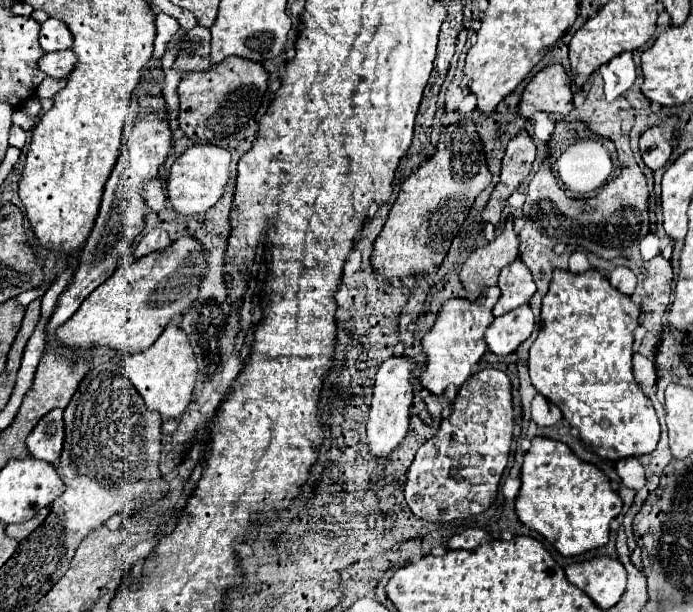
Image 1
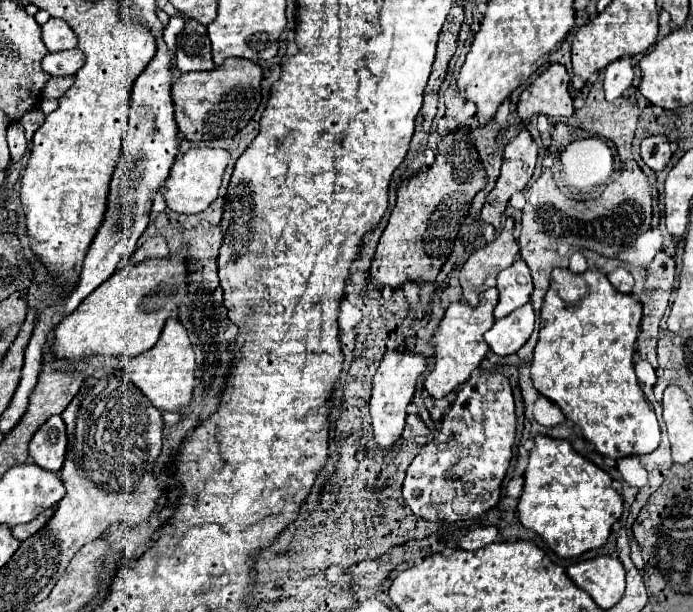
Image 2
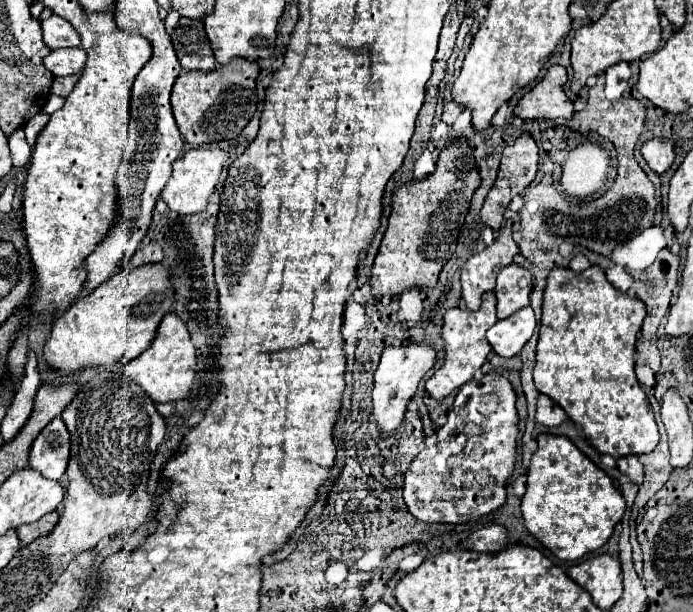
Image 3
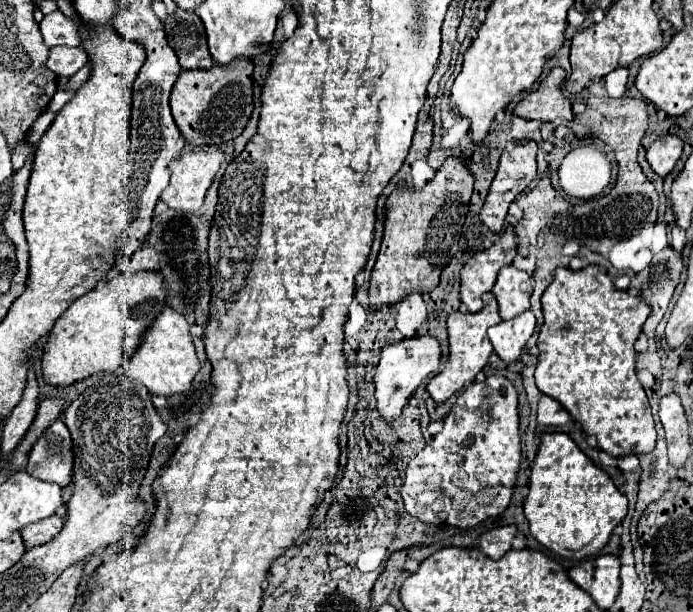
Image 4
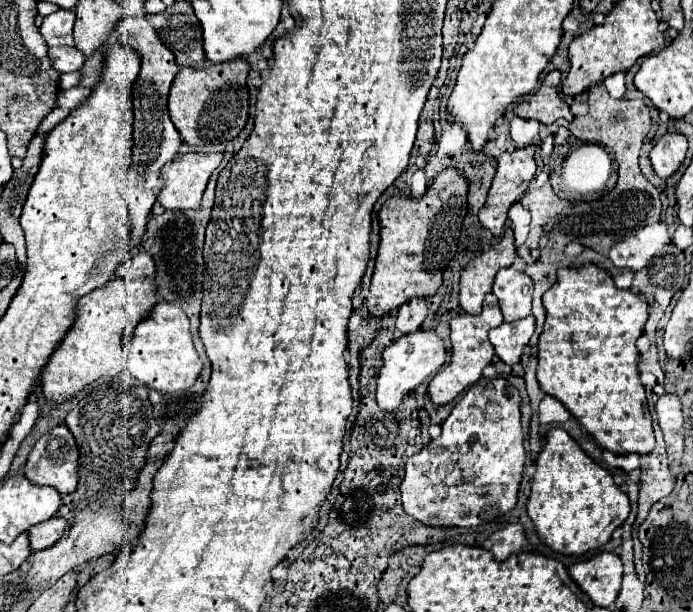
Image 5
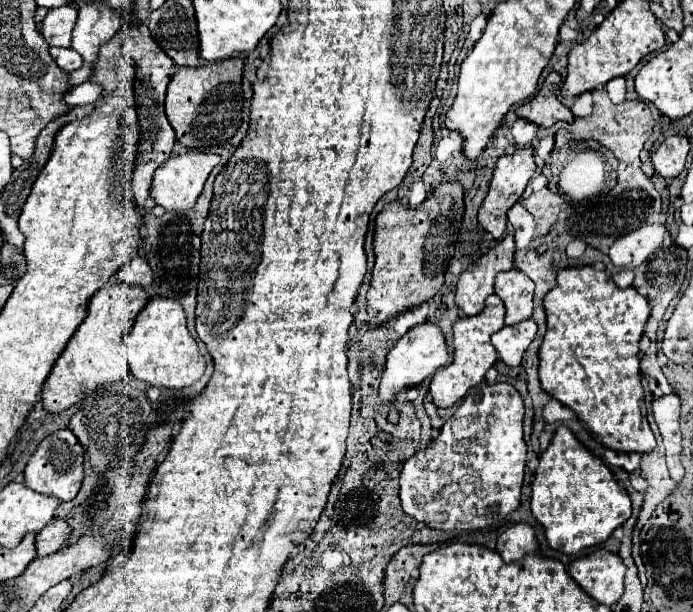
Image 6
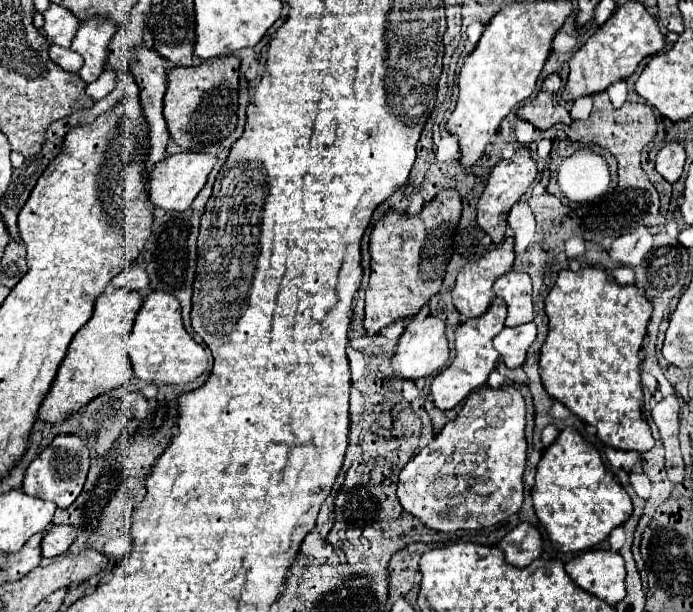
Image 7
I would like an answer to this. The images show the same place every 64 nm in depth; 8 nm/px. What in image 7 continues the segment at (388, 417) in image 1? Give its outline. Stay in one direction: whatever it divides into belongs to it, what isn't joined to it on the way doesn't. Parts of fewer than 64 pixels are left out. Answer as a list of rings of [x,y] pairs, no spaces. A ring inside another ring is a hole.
[[[428,316],[424,320],[412,318],[406,324],[404,334],[400,336],[396,354],[392,358],[392,368],[404,380],[418,380],[424,376],[428,378],[448,362],[448,356],[450,356],[450,350],[448,350],[448,340],[446,340],[446,332],[444,332],[444,322],[440,318],[434,318],[434,316]]]

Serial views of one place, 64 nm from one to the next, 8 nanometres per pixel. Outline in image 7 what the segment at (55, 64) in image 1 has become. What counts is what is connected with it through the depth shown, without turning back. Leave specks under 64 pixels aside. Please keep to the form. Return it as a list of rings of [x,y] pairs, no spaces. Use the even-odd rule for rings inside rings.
[[[56,44],[50,46],[50,58],[54,64],[58,64],[66,72],[78,72],[82,68],[82,58],[76,52],[60,48]]]

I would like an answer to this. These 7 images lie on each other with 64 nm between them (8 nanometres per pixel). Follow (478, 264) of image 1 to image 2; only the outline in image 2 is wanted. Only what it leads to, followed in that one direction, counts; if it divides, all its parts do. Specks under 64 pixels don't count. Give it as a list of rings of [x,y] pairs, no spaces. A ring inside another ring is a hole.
[[[506,220],[504,228],[496,236],[496,240],[466,260],[466,264],[460,270],[460,286],[464,292],[464,300],[470,306],[478,306],[478,298],[484,290],[496,286],[496,276],[504,268],[512,266],[518,254],[518,242],[512,236],[514,222]]]

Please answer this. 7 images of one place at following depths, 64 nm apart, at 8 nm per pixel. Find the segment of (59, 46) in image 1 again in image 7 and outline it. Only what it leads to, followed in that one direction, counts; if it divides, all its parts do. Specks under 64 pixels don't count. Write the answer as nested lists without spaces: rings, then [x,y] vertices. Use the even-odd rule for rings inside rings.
[[[50,6],[44,12],[44,32],[48,34],[50,44],[58,44],[62,48],[70,48],[72,38],[78,30],[78,20],[62,6]]]

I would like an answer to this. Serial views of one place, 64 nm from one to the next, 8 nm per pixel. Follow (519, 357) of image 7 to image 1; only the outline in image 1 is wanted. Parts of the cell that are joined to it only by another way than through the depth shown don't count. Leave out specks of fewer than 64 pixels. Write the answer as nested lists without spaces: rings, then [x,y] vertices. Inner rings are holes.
[[[524,304],[518,310],[512,310],[496,318],[488,326],[484,340],[494,354],[506,356],[512,354],[532,334],[532,330],[534,330],[534,314],[530,306]]]

